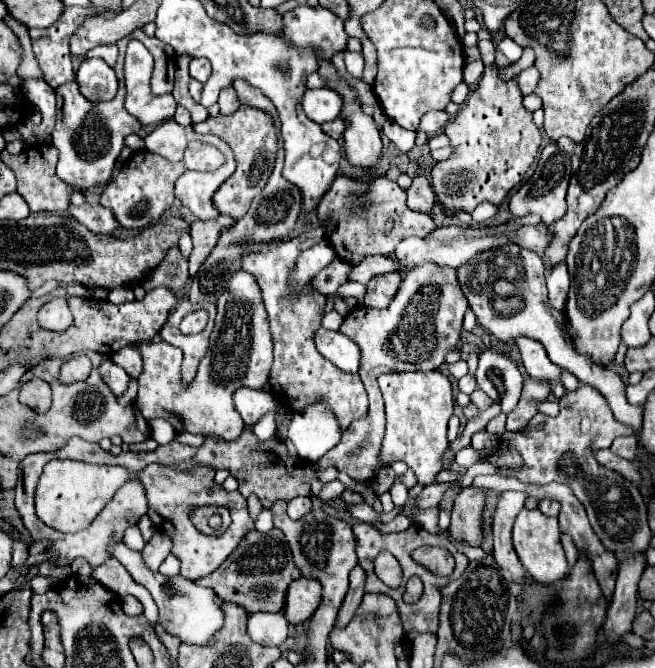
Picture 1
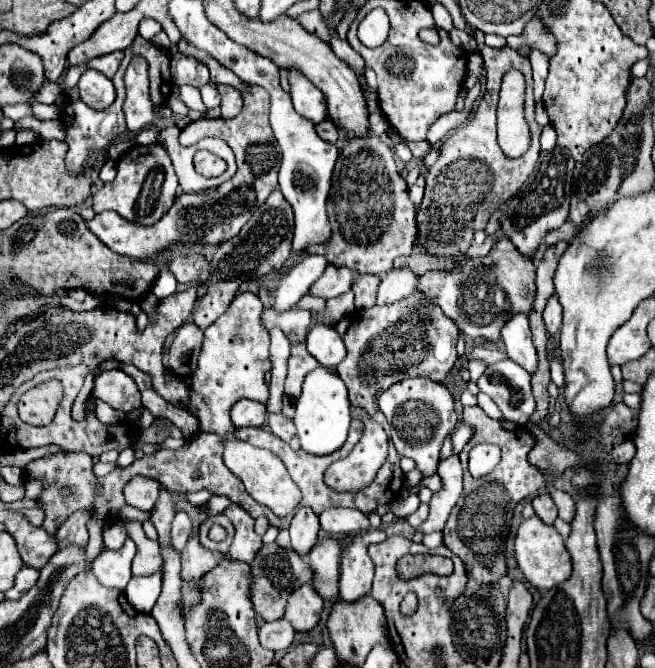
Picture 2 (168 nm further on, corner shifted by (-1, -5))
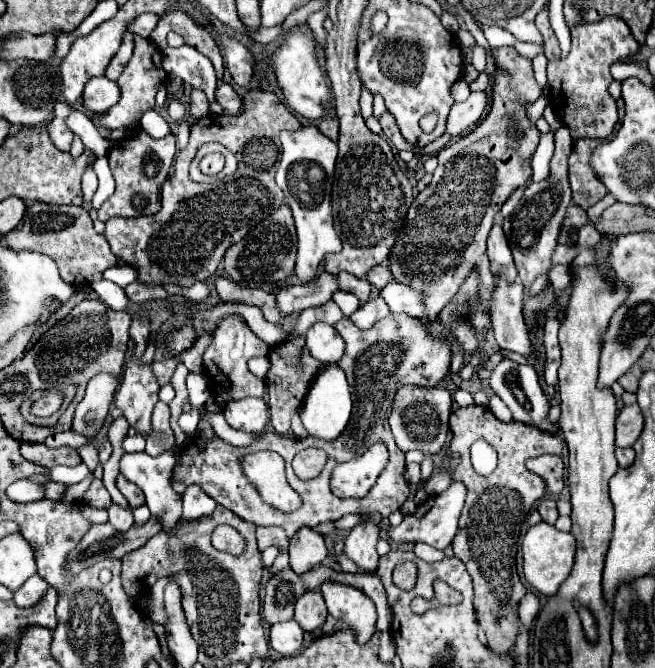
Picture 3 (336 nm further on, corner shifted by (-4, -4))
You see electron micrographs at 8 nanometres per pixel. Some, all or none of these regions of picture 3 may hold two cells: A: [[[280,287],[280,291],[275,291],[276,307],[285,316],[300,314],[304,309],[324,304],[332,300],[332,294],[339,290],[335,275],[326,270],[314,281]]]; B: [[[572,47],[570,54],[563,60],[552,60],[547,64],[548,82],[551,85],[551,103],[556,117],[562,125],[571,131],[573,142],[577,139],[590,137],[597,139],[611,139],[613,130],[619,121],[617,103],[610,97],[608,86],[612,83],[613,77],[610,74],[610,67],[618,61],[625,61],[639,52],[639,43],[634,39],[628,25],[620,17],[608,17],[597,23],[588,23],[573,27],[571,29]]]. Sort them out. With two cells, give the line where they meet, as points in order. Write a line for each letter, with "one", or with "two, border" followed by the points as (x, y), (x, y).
A: one
B: one

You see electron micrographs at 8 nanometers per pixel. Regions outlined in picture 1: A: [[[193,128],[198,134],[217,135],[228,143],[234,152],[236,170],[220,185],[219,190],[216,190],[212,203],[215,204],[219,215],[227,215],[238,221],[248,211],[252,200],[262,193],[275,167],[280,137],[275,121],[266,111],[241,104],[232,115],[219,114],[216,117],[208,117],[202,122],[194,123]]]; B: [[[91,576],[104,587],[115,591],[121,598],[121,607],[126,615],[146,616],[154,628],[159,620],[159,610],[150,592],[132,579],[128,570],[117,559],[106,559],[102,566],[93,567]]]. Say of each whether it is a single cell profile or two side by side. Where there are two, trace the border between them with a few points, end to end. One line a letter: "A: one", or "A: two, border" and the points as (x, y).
A: one
B: two, border (121, 598), (125, 594), (135, 596), (143, 607), (142, 614)

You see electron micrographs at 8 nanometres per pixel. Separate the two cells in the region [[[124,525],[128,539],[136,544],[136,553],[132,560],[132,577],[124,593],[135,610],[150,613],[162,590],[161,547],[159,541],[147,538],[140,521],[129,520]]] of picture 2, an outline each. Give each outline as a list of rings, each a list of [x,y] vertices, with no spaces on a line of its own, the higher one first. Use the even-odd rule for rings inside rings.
[[[137,520],[125,522],[128,539],[136,544],[136,553],[132,560],[132,575],[150,576],[162,569],[162,553],[159,541],[147,538],[142,523]]]
[[[162,569],[153,572],[150,576],[132,575],[124,593],[135,610],[143,613],[150,613],[160,596],[162,582]]]

